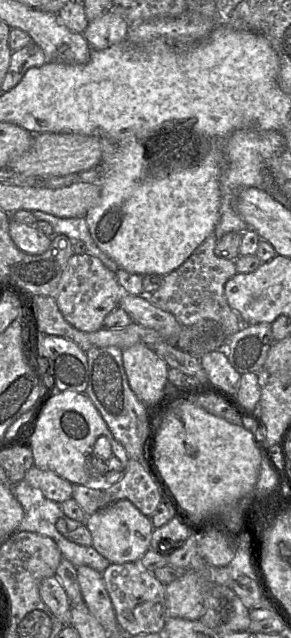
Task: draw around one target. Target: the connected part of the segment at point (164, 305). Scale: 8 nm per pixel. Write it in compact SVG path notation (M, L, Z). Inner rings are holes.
M212 232L179 268L163 277L162 286L152 292L150 302L173 314L182 326L190 326L205 319L214 320L223 326L228 337L232 337L244 323L228 305L224 287L237 272L235 261L218 258L214 254L216 243L217 238Z

